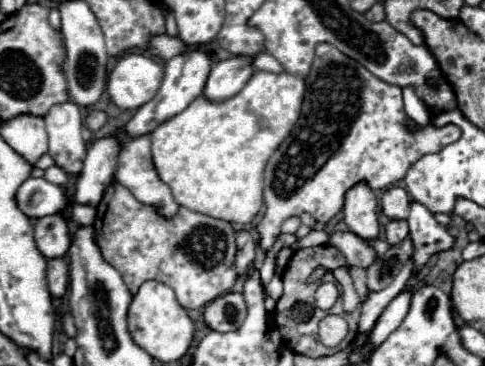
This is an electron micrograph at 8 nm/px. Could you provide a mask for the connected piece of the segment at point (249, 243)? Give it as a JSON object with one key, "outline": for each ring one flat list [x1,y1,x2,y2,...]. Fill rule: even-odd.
{"outline":[[239,231,237,233,237,257,235,257,235,269,237,275,247,275,255,261,255,241,249,231]]}

